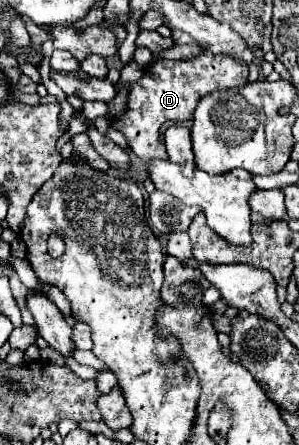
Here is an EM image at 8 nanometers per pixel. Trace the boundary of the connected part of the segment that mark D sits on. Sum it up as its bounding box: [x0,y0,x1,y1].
[111,51,247,161]

